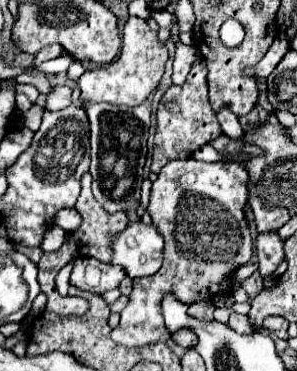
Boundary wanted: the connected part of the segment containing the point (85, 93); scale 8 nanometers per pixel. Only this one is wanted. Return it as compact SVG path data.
M130 17L124 25L122 33L122 47L118 59L94 69L94 71L84 71L82 77L78 79L78 87L82 91L82 97L88 101L106 101L114 105L140 105L146 101L146 97L158 87L164 65L168 59L168 51L164 45L158 43L156 33L150 31L146 25L146 19L140 17Z

